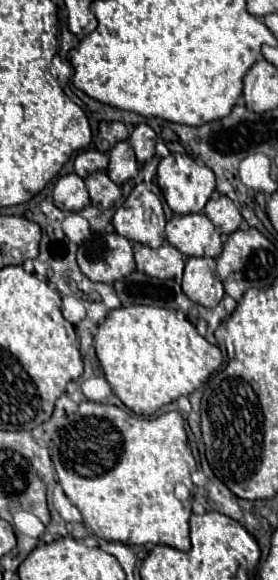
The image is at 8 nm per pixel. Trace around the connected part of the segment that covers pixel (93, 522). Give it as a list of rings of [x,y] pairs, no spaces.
[[[82,401],[78,413],[70,425],[60,433],[60,441],[54,449],[54,467],[58,471],[58,483],[66,497],[82,513],[84,525],[104,541],[120,541],[124,545],[168,545],[180,551],[190,549],[188,519],[192,515],[192,499],[178,501],[174,487],[178,483],[194,487],[190,481],[196,461],[192,457],[188,437],[184,431],[184,419],[178,411],[164,413],[154,419],[130,415],[114,405],[102,405],[94,401]]]

